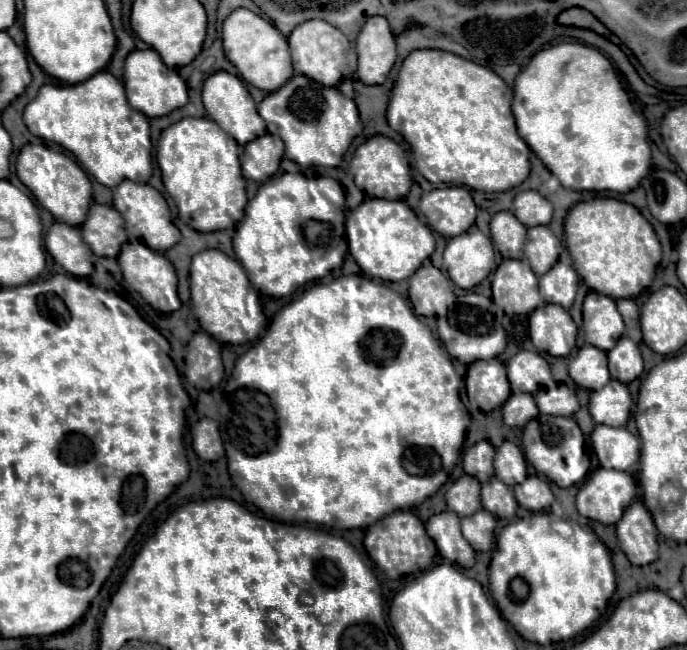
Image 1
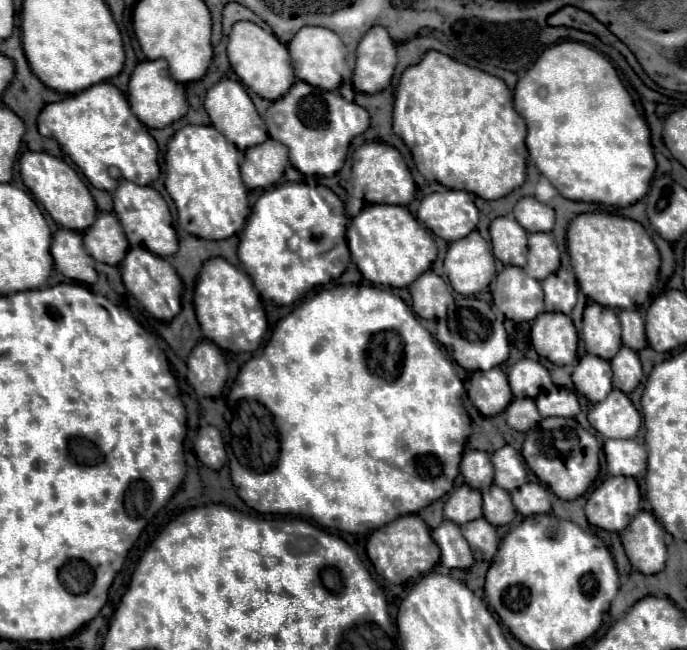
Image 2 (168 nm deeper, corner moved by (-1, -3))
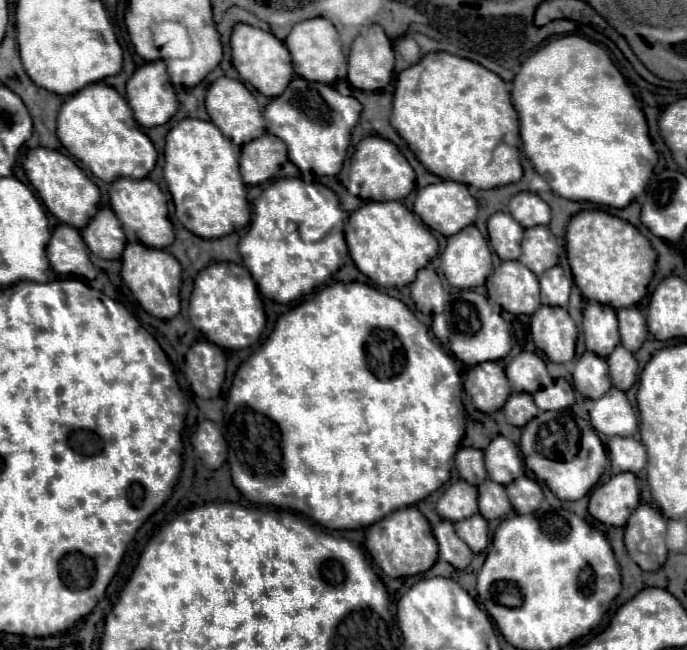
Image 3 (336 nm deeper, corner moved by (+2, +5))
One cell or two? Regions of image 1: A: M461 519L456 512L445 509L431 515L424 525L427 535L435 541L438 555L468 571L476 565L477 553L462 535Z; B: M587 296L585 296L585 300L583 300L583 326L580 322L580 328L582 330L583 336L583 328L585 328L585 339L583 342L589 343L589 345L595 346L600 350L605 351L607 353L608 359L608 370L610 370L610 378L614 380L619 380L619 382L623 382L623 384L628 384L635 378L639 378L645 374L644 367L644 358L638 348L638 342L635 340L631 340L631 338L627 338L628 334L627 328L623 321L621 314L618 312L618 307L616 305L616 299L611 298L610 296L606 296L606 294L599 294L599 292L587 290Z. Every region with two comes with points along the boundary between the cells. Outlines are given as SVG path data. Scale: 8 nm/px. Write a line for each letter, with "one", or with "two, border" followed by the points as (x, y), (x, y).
A: one
B: two, border (626, 333), (615, 343), (606, 352)

